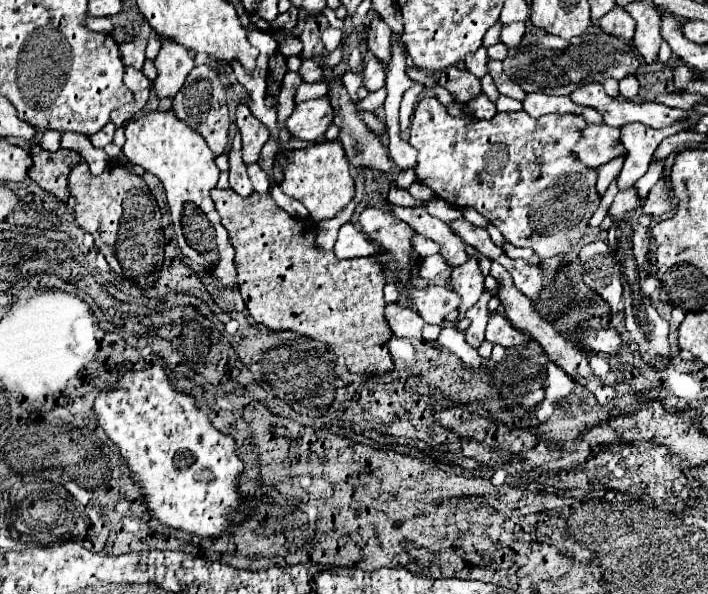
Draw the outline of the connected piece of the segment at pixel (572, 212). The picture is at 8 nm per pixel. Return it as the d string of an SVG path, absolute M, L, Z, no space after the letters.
M426 96L416 106L410 130L410 144L418 150L416 182L432 188L436 198L442 198L452 206L476 208L512 246L532 248L542 258L566 254L578 246L588 220L600 204L596 192L596 170L586 168L576 154L572 154L572 146L578 142L580 130L584 128L586 122L574 114L530 118L524 110L498 112L492 120L478 120L472 114L454 118L434 96Z

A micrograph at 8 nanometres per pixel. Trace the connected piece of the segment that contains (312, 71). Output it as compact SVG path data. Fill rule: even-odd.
M307 59L302 62L299 74L304 82L314 83L323 76L323 70L319 68L318 63Z

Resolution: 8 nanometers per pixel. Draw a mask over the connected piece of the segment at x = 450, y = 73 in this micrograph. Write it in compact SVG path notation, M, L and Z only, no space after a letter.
M456 66L452 68L444 68L438 76L438 84L442 88L446 88L456 102L470 102L474 100L478 94L482 94L482 88L480 88L480 80L470 74L468 70L460 70Z

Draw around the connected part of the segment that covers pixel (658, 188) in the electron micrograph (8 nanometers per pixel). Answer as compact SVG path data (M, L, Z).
M662 174L660 180L656 182L656 186L650 190L650 194L646 198L644 214L648 214L648 216L662 216L662 214L674 212L674 208L676 208L676 204L672 202L672 196L670 196L670 182Z

